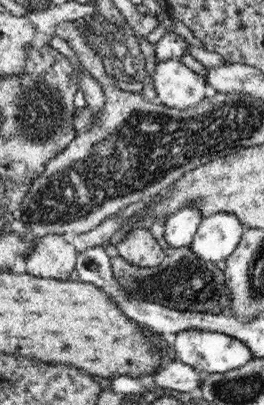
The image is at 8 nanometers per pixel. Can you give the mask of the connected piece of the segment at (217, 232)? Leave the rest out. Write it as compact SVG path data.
M216 213L201 220L189 247L206 262L225 261L238 246L246 229L236 216Z

